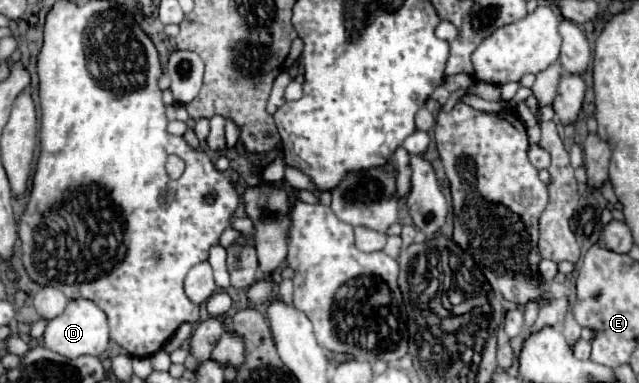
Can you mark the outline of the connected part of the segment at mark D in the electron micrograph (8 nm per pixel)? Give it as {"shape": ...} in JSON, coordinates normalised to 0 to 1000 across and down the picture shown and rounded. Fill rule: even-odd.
{"shape":[[[111,783],[102,799],[102,815],[77,836],[77,851],[67,872],[70,903],[102,935],[124,935],[130,924],[158,930],[171,903],[171,846],[164,815],[142,783]]]}

